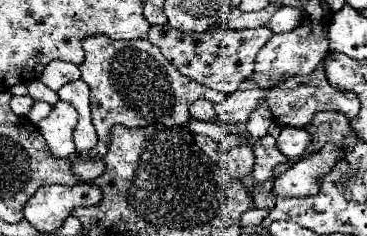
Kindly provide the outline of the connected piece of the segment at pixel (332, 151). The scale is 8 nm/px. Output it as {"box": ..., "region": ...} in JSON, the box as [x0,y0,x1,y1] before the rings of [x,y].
{"box":[274,143,342,195],"region":[[[328,143],[320,153],[314,153],[308,159],[298,161],[290,171],[286,171],[274,185],[276,195],[316,195],[320,189],[318,179],[328,173],[336,161],[342,159],[342,151]]]}

